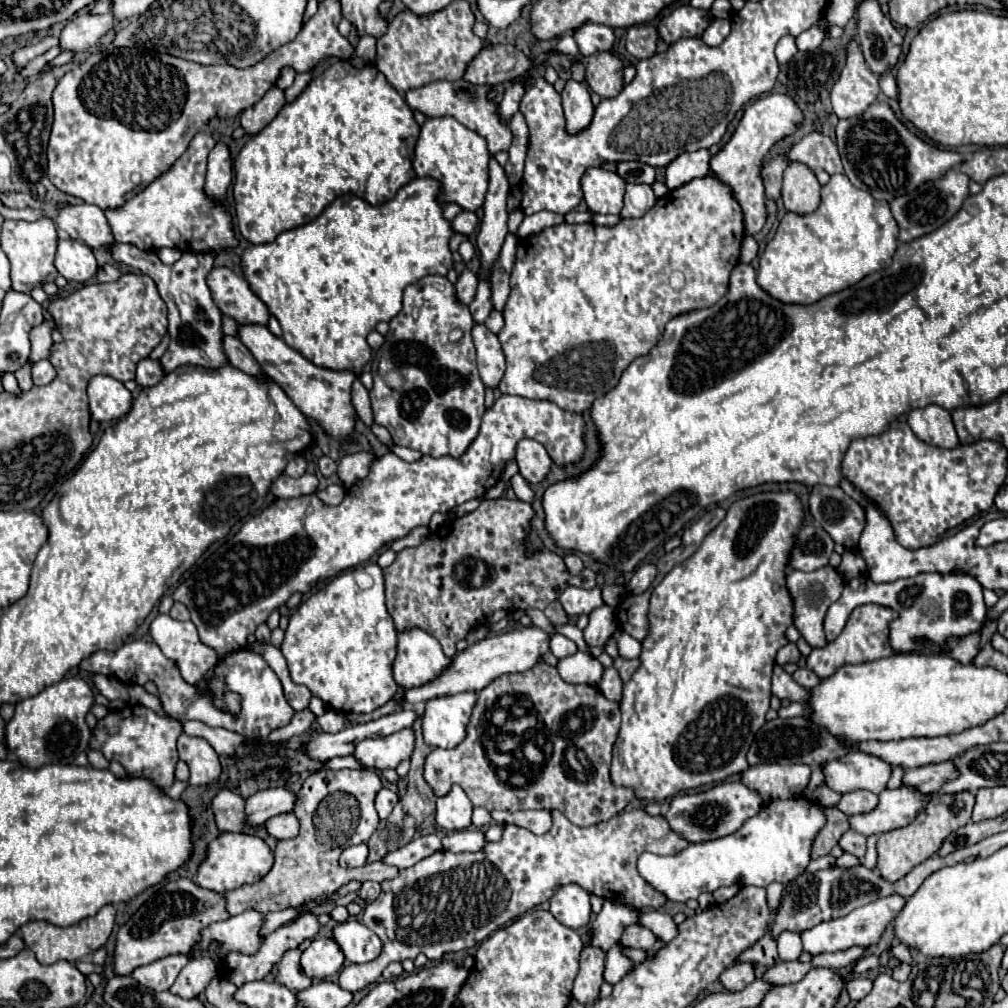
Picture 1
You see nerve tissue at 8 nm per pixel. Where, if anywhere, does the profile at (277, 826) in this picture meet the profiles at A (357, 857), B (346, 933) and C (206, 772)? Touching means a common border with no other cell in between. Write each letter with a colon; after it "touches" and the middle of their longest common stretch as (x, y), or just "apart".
A: apart
B: apart
C: apart

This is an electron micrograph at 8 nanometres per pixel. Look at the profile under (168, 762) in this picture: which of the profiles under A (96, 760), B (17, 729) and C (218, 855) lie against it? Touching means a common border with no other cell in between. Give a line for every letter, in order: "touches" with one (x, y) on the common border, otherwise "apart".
A: touches (100, 752)
B: touches (90, 739)
C: apart

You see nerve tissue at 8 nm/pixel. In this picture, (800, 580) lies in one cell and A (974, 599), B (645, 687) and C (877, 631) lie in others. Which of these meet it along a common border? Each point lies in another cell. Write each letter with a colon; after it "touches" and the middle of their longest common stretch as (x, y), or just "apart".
A: touches (828, 609)
B: touches (790, 596)
C: touches (821, 646)

